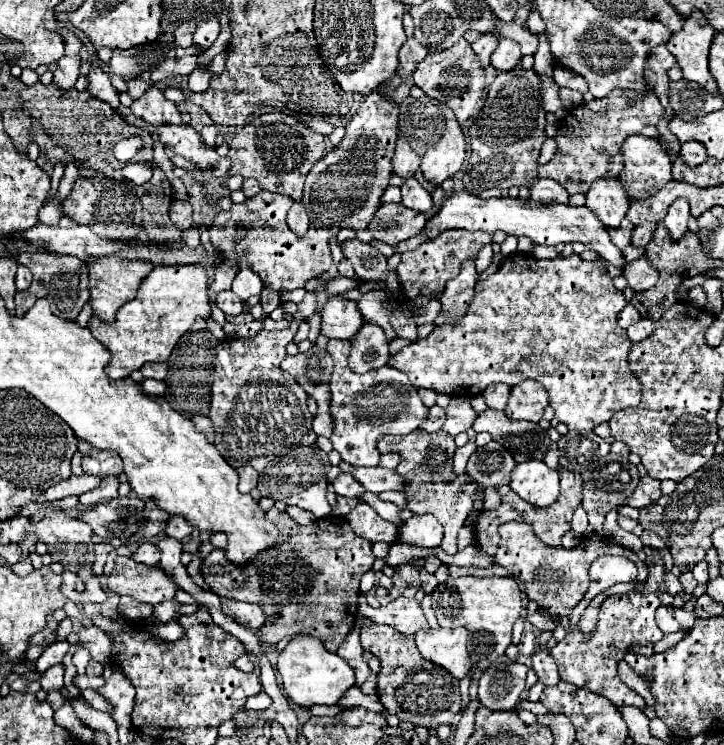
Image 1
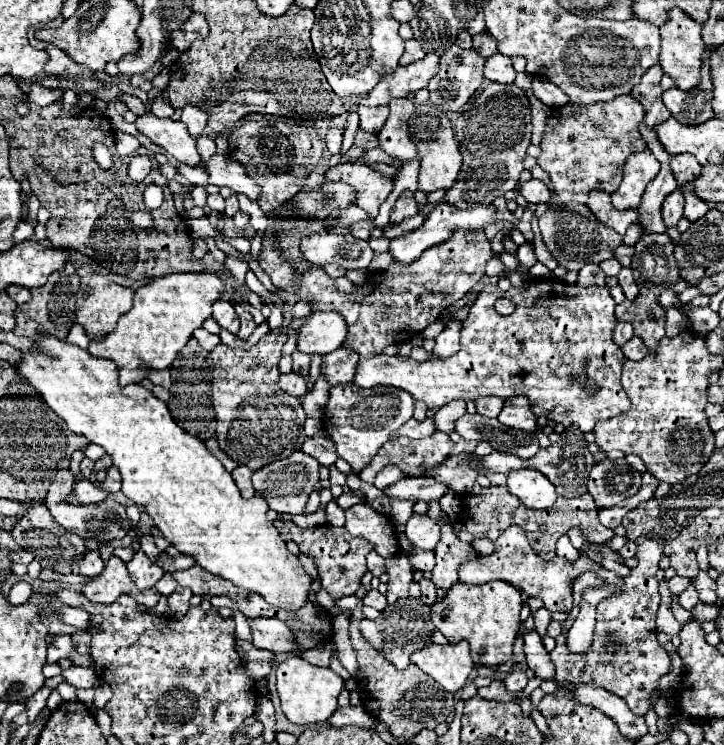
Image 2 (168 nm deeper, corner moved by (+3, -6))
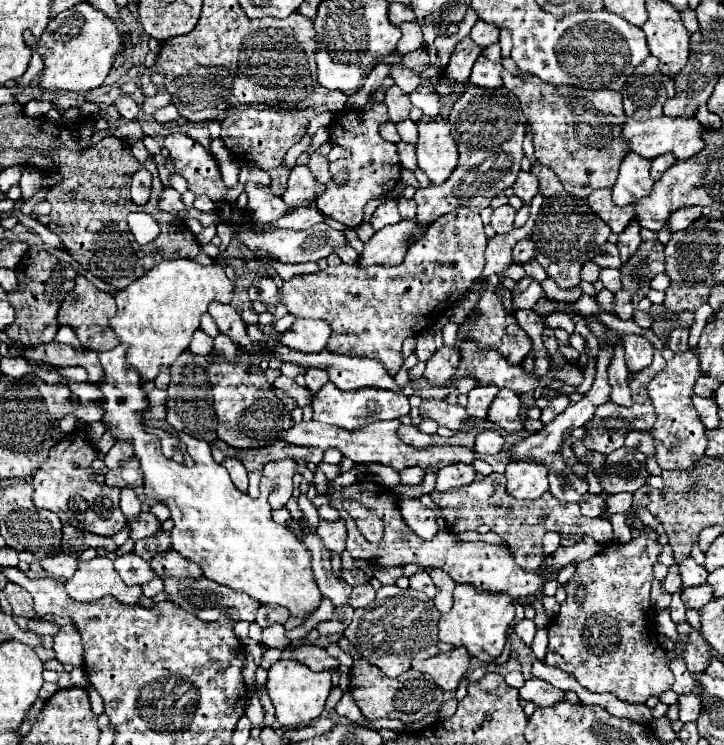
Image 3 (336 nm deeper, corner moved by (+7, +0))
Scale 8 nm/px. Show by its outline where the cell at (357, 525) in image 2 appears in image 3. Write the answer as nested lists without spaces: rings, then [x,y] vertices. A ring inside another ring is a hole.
[[[362,479],[354,485],[348,485],[348,487],[340,487],[340,489],[330,487],[326,495],[330,495],[330,499],[332,499],[330,505],[334,509],[340,509],[340,517],[346,521],[346,527],[348,527],[346,549],[350,551],[350,555],[354,559],[366,559],[366,561],[372,561],[376,565],[388,565],[388,567],[404,567],[408,563],[414,563],[424,571],[442,569],[454,579],[454,583],[466,583],[466,585],[472,585],[476,591],[486,591],[486,593],[506,593],[512,599],[534,595],[538,589],[544,587],[542,575],[536,575],[534,571],[530,571],[530,573],[522,571],[516,565],[514,555],[508,547],[490,545],[490,543],[484,543],[484,541],[472,541],[472,543],[470,541],[458,541],[458,537],[452,531],[446,531],[446,529],[438,531],[434,535],[434,539],[430,539],[430,541],[418,539],[414,535],[414,531],[410,531],[410,527],[406,527],[392,494],[376,481]],[[342,497],[356,499],[358,503],[366,505],[368,509],[378,511],[378,516],[382,517],[384,523],[383,528],[386,529],[380,543],[368,543],[362,537],[354,519],[342,509]]]

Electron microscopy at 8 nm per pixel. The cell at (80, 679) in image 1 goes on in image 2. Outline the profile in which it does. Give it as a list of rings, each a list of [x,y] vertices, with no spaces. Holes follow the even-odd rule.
[[[76,665],[66,669],[62,673],[62,677],[66,683],[70,683],[78,689],[92,689],[92,685],[96,683],[96,673],[92,669],[84,669],[84,667],[76,667]]]

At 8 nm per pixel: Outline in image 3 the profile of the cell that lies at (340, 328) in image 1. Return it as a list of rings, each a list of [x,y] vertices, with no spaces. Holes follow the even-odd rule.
[[[296,319],[288,331],[280,335],[280,343],[302,351],[302,353],[318,353],[326,349],[326,341],[330,337],[330,325],[316,319]]]

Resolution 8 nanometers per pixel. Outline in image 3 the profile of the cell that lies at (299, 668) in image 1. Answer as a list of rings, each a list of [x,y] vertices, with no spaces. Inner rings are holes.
[[[294,659],[276,661],[268,669],[268,681],[266,681],[268,697],[276,709],[276,721],[286,729],[294,729],[298,725],[306,725],[314,721],[316,717],[320,717],[320,713],[324,711],[328,693],[330,693],[330,685],[332,685],[330,679],[332,675],[328,671],[314,673],[300,661],[294,661]]]

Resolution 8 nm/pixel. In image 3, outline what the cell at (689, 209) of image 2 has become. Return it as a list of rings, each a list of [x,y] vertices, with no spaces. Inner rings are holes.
[[[686,207],[682,211],[676,211],[674,215],[670,215],[670,231],[684,231],[686,227],[690,227],[690,223],[694,223],[696,219],[702,217],[702,209],[700,207]]]

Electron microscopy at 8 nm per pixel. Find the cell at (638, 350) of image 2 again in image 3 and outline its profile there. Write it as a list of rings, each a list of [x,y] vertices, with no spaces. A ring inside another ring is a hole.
[[[622,335],[624,345],[624,359],[630,373],[640,373],[642,369],[650,367],[654,357],[654,345],[644,335]]]

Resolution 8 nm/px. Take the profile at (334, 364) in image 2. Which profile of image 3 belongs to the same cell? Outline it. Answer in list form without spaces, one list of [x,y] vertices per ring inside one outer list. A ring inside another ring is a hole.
[[[310,369],[304,373],[304,385],[312,391],[312,393],[318,393],[318,389],[328,383],[326,379],[326,371],[318,371],[318,369]]]

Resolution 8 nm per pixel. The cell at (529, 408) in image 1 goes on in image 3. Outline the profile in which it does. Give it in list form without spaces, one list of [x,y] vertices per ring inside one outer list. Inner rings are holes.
[[[500,389],[496,399],[492,401],[488,409],[488,417],[492,423],[496,423],[500,429],[508,433],[522,431],[522,419],[520,419],[520,397],[514,391]]]

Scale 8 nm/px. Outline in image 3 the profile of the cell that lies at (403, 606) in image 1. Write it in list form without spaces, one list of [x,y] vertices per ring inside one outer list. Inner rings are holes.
[[[386,585],[376,591],[376,597],[368,607],[354,611],[354,619],[344,631],[344,637],[368,663],[378,667],[386,677],[394,679],[410,669],[412,659],[428,659],[440,653],[438,619],[440,611],[422,591]]]

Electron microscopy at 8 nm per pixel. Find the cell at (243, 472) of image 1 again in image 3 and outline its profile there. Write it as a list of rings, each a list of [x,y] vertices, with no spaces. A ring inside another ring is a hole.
[[[226,459],[222,465],[224,465],[226,471],[230,473],[232,483],[234,483],[242,493],[246,493],[246,489],[248,489],[248,471],[246,471],[246,467],[240,463],[240,459]]]

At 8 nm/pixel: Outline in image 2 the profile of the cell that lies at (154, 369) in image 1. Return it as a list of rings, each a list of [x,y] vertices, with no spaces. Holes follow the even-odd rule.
[[[170,369],[150,371],[150,373],[148,373],[148,379],[150,379],[154,385],[160,385],[160,387],[168,389],[168,387],[170,387]]]

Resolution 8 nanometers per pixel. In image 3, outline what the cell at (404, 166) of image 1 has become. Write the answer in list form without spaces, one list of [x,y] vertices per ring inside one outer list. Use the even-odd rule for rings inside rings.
[[[392,85],[392,87],[386,89],[384,103],[388,105],[388,117],[390,117],[392,123],[398,123],[398,121],[406,119],[410,109],[412,109],[408,93],[404,93],[398,85]]]

